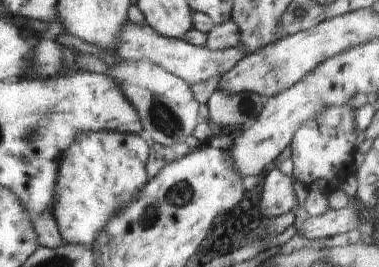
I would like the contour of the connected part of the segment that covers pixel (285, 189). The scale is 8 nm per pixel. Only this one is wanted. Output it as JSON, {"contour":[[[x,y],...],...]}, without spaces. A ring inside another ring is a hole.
{"contour":[[[273,168],[266,174],[260,202],[263,219],[268,220],[299,211],[297,191],[291,181],[291,177],[284,172],[284,169]]]}

